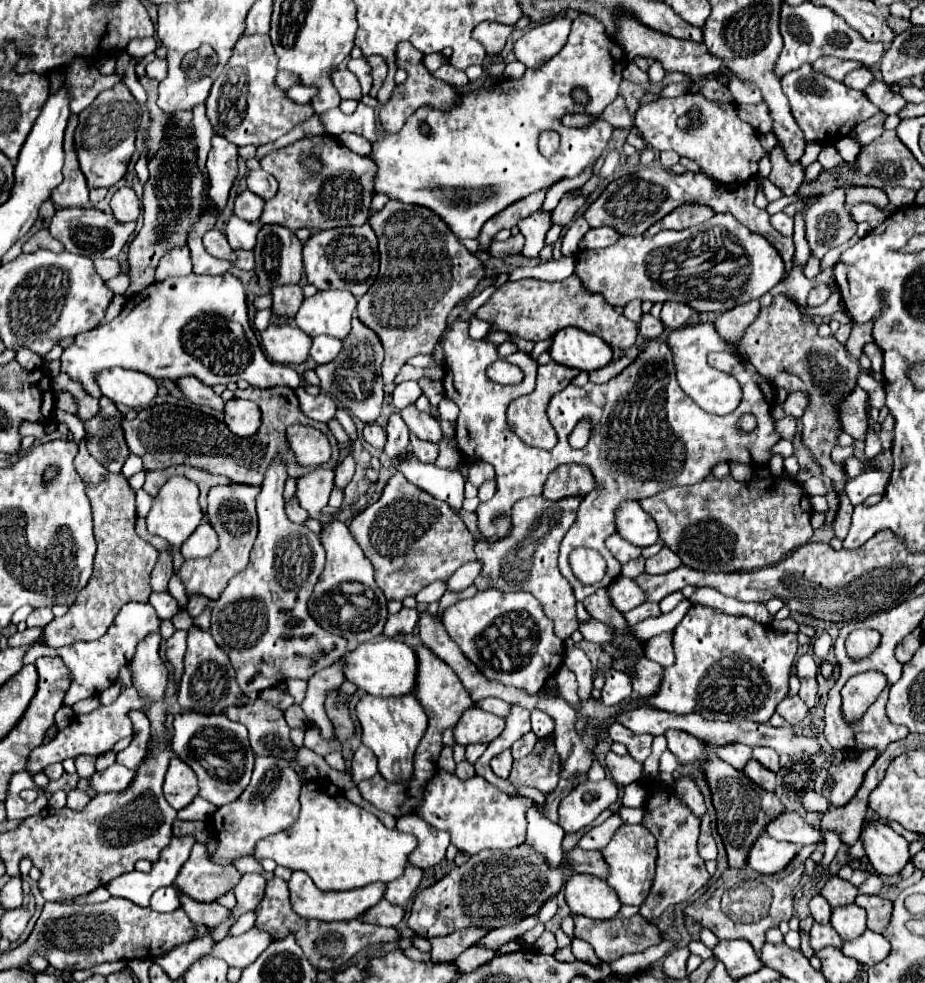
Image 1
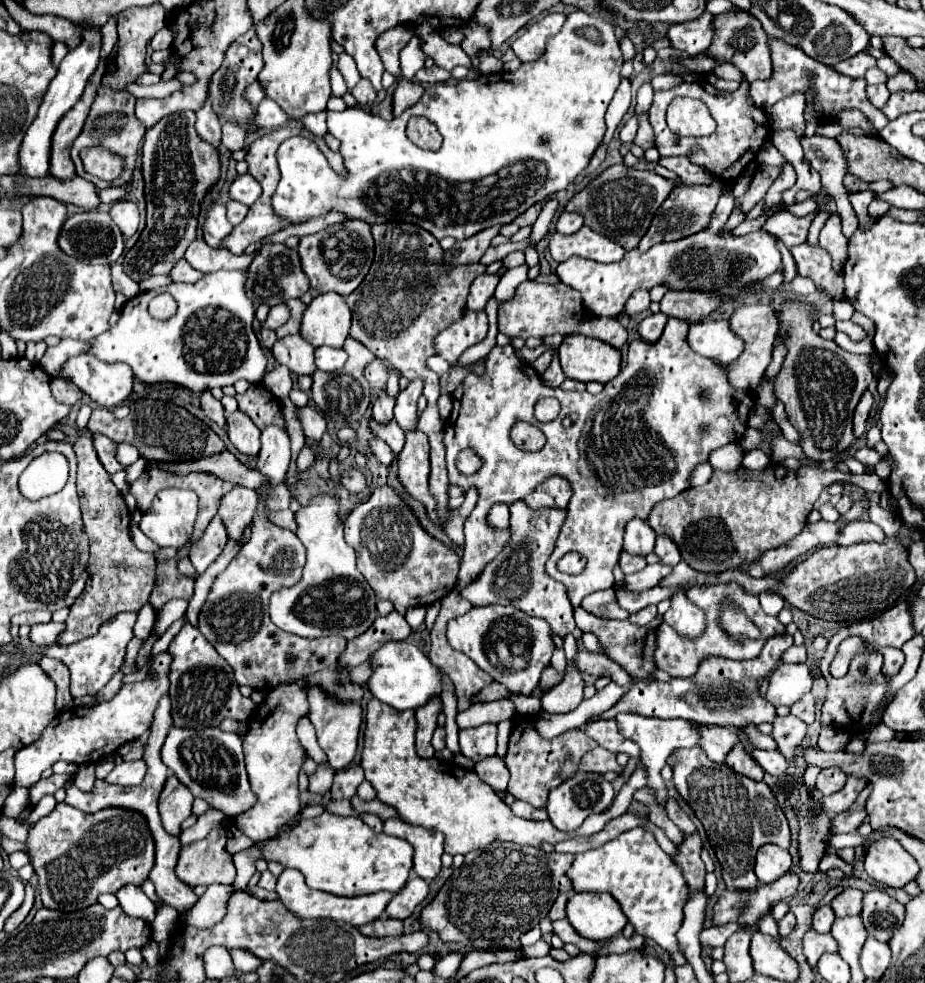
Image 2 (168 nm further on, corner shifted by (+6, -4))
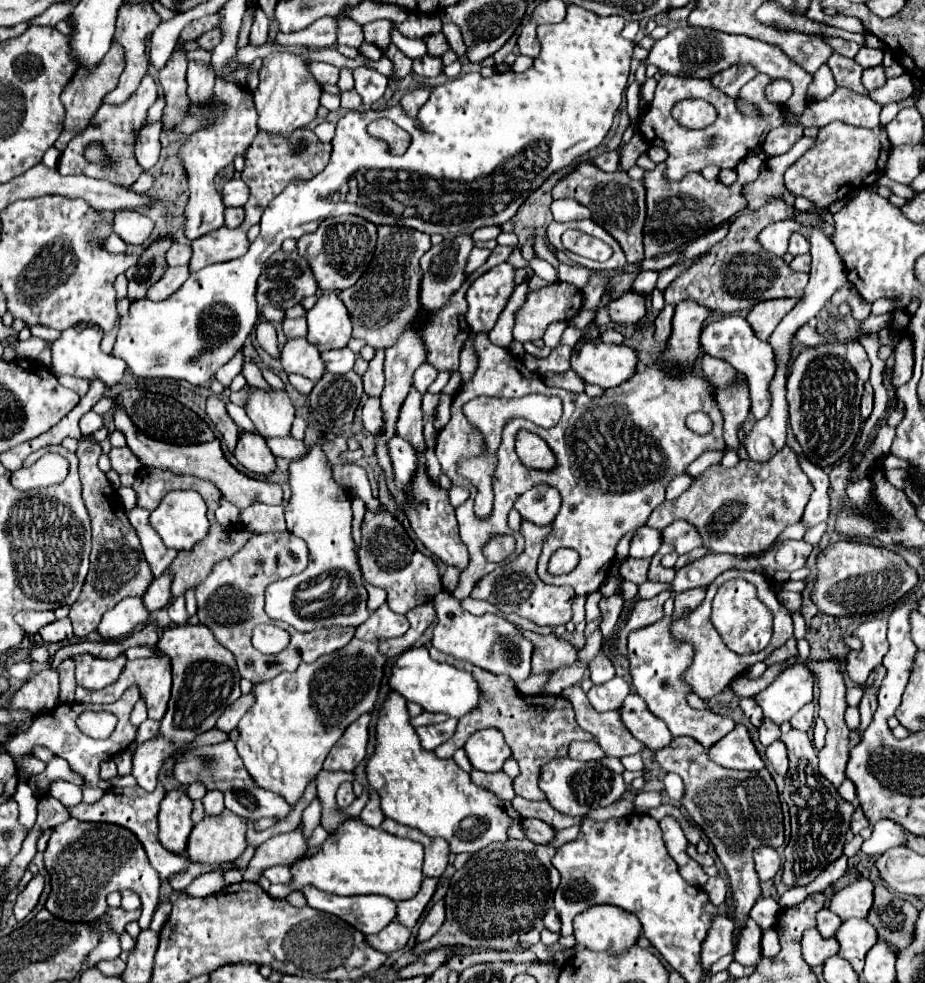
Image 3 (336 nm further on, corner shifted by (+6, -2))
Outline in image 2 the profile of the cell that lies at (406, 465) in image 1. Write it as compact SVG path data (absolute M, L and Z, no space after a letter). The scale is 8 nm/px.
M371 420L369 426L371 426L371 432L375 436L379 436L381 440L385 440L391 446L391 450L395 452L395 458L391 462L391 466L395 466L397 464L397 458L399 458L399 452L403 450L403 444L405 444L405 432L399 430L399 426L395 426L395 420L389 422L387 426L381 426L375 420Z

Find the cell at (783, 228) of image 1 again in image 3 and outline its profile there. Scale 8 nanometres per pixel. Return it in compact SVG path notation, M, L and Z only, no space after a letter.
M801 234L791 236L791 240L789 240L789 252L791 252L793 256L797 256L797 254L807 254L809 248L811 248L809 242L807 242Z

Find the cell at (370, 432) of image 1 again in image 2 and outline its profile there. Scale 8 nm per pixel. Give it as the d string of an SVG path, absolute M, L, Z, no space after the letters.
M371 438L369 440L369 448L371 448L371 452L377 456L377 460L379 462L383 462L383 464L391 464L391 460L393 460L393 452L391 452L391 448L381 440L381 438Z

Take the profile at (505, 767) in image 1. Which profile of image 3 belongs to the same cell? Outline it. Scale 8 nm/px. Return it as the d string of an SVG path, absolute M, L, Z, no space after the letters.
M471 770L471 782L497 794L501 800L513 800L515 798L515 792L513 792L513 786L511 786L511 778L505 774L505 772L495 772L495 776L487 776L485 772L479 772L479 770Z

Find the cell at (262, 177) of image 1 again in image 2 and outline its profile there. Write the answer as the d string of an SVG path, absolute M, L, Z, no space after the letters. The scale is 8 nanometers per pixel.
M241 174L229 186L229 194L233 200L239 200L239 202L251 206L261 196L261 186L251 174Z

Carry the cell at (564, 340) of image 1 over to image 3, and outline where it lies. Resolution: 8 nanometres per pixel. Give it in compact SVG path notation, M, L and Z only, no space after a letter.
M581 340L573 348L571 368L587 382L603 390L617 388L635 376L637 354L633 348L621 344L603 344L597 340Z

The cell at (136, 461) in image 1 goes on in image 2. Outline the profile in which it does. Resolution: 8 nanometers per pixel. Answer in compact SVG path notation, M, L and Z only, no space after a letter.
M119 444L117 446L117 462L123 468L129 468L137 460L139 460L139 452L137 452L135 446L131 446L131 444Z

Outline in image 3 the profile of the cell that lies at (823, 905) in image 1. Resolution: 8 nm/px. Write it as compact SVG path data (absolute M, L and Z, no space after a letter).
M823 908L821 912L817 912L817 930L821 932L823 938L833 938L841 924L843 920L837 914L833 914L829 908Z

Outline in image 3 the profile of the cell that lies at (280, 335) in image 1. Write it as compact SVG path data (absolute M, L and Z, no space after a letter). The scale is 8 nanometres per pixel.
M293 338L285 344L281 352L281 364L287 374L295 372L309 378L311 382L321 380L325 372L325 364L321 360L319 350L315 348L315 344L309 344L305 338Z

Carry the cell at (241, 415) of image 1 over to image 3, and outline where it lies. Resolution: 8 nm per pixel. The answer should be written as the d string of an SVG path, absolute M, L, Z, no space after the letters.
M243 432L235 448L235 458L251 474L269 476L275 472L275 456L261 436Z

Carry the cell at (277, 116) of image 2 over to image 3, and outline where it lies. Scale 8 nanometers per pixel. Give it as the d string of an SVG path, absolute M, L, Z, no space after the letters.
M221 78L215 80L213 88L213 100L209 104L189 104L187 116L211 116L219 106L223 106L221 112L217 112L215 118L207 120L207 126L193 132L185 144L179 150L179 160L185 168L187 180L189 180L189 200L185 206L185 222L183 222L183 232L185 238L195 240L211 230L217 230L223 226L223 202L219 200L219 194L215 190L215 176L227 168L235 156L243 156L247 148L251 146L253 138L257 136L255 128L255 108L253 108L253 96L247 86L223 82Z

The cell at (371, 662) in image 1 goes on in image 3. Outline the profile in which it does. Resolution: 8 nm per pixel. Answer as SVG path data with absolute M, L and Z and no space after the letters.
M411 648L399 656L389 680L393 690L399 690L407 700L421 704L427 712L443 712L451 718L461 718L479 706L479 682L467 672L457 670L447 662L437 662L429 656L427 648Z

